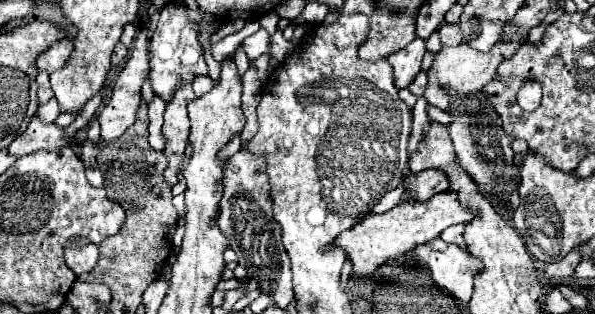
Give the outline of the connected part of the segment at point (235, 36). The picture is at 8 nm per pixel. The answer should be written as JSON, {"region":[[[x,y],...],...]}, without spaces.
{"region":[[[253,19],[253,21],[248,21],[245,24],[245,27],[241,29],[237,33],[233,33],[229,35],[229,37],[225,37],[225,39],[221,39],[221,41],[217,41],[213,47],[211,47],[211,53],[213,53],[213,59],[215,61],[219,61],[221,63],[221,59],[227,59],[227,57],[231,57],[233,53],[235,53],[235,49],[243,43],[243,39],[251,35],[251,33],[255,33],[259,30],[259,21]]]}

